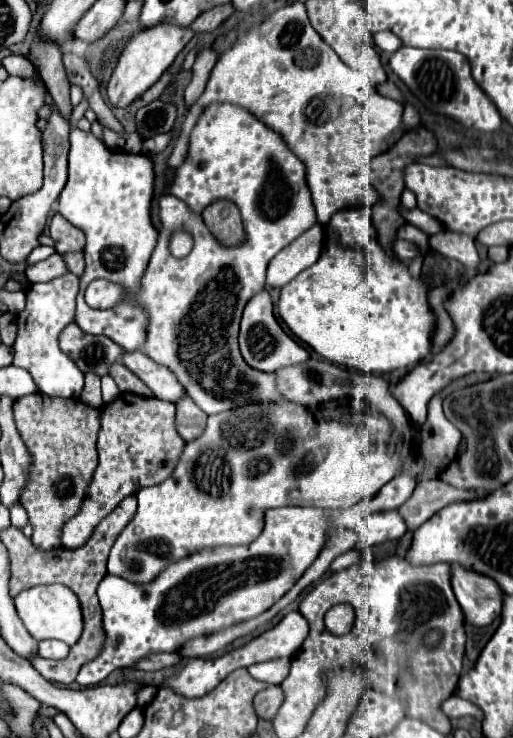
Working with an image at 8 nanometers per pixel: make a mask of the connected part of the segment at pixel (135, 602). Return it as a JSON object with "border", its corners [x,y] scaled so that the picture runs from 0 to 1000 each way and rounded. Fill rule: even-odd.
{"border":[[[784,641],[752,654],[729,676],[702,679],[686,690],[655,692],[651,698],[624,690],[596,692],[596,687],[526,690],[519,695],[515,720],[499,733],[468,741],[409,741],[386,747],[363,757],[331,763],[300,787],[281,793],[261,793],[226,779],[207,779],[191,793],[207,869],[191,890],[156,907],[148,925],[160,931],[191,928],[218,909],[242,907],[292,885],[347,882],[355,871],[374,863],[405,860],[515,831],[612,763],[639,733],[647,711],[694,714],[733,692],[768,692],[803,671],[807,660],[811,654]],[[596,711],[612,714],[616,722],[608,728],[596,725]]]}

